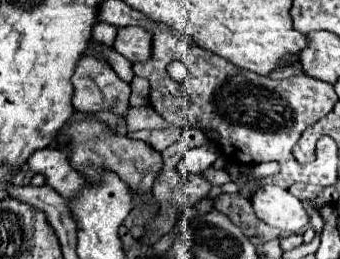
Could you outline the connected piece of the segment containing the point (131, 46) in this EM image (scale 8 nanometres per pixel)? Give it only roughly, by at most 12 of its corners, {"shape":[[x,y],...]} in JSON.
{"shape":[[142,27],[118,29],[114,49],[128,61],[152,55],[150,33]]}

